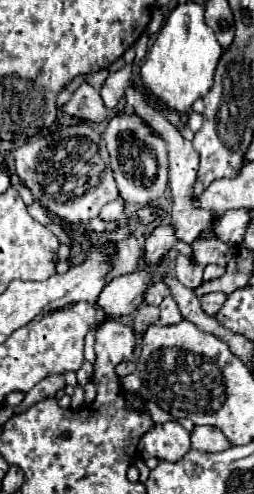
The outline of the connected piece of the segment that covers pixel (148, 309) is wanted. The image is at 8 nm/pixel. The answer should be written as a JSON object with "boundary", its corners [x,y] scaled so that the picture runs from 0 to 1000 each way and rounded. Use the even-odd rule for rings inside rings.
{"boundary":[[[551,617],[535,626],[528,638],[528,670],[551,678],[567,674],[567,662],[583,662],[583,654],[622,654],[630,646],[630,626],[606,617]]]}

